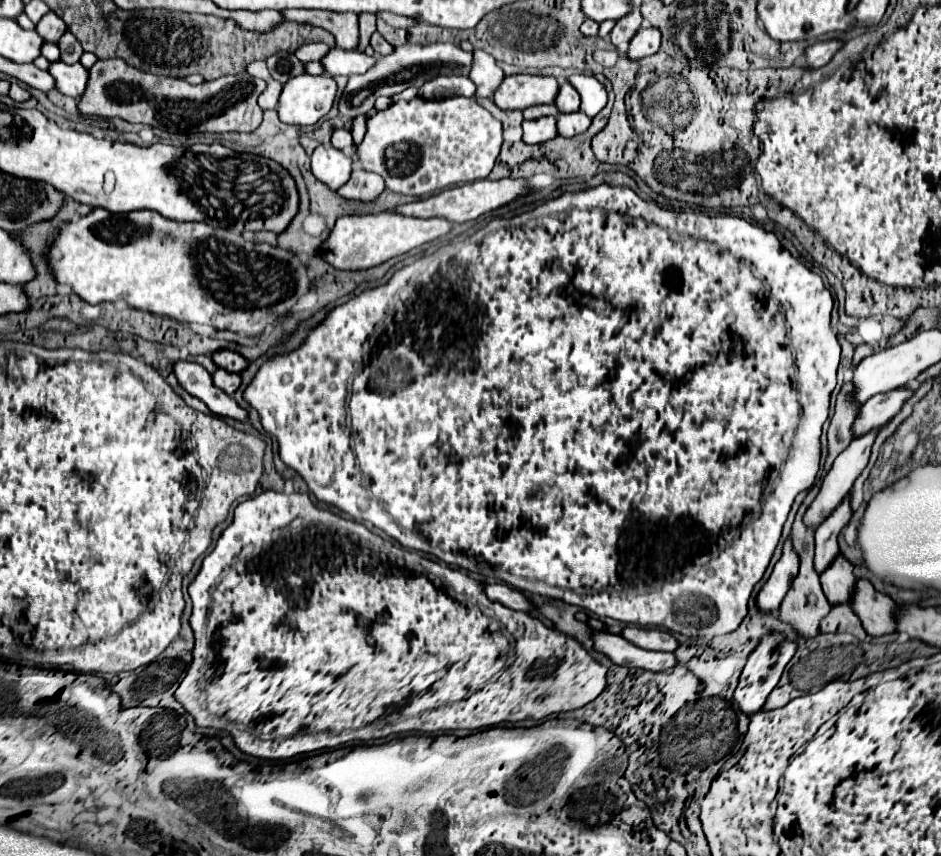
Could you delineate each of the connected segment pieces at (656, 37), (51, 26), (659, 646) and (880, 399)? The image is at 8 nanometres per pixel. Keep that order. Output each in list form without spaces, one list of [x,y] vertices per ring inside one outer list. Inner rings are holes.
[[[644,27],[640,29],[640,33],[636,33],[630,41],[630,49],[628,49],[628,59],[638,61],[642,57],[654,55],[660,47],[660,31],[652,29],[652,27]]]
[[[48,11],[38,23],[36,23],[36,31],[46,39],[46,41],[52,41],[52,43],[58,43],[58,39],[64,35],[66,31],[66,23],[54,13],[54,11]]]
[[[626,627],[622,637],[632,641],[636,647],[650,649],[650,651],[676,651],[678,641],[668,631],[660,629],[644,629],[644,627]]]
[[[900,387],[870,397],[860,409],[860,421],[856,421],[854,435],[858,437],[860,433],[864,433],[864,429],[874,429],[876,425],[888,423],[912,395],[914,395],[912,387]]]

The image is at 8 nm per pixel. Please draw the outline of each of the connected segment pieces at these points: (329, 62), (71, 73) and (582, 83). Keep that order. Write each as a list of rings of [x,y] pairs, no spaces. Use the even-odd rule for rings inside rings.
[[[332,47],[322,59],[320,59],[324,71],[332,77],[336,75],[354,75],[354,73],[366,73],[374,63],[376,59],[374,57],[368,57],[366,53],[360,53],[360,51],[342,51],[342,49],[336,49]]]
[[[62,61],[50,65],[52,77],[56,77],[56,89],[68,97],[80,99],[88,85],[88,71],[76,63],[76,65],[64,65]]]
[[[572,75],[568,81],[580,93],[580,97],[582,97],[582,107],[580,109],[588,117],[596,117],[606,107],[608,93],[596,77],[592,77],[592,75]]]

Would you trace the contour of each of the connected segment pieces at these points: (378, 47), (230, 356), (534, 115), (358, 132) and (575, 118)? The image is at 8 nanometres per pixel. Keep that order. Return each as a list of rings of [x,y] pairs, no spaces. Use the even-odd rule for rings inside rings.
[[[376,31],[374,35],[372,35],[372,41],[370,41],[370,45],[372,45],[372,49],[376,51],[376,53],[380,53],[380,55],[388,55],[388,53],[392,53],[394,51],[394,47]]]
[[[222,349],[222,351],[216,351],[216,353],[212,355],[212,359],[214,359],[214,363],[216,363],[218,367],[226,369],[228,373],[242,373],[242,371],[248,367],[248,361],[246,361],[240,353],[236,353],[236,351],[226,351],[226,349]]]
[[[534,105],[534,107],[526,107],[524,111],[524,119],[538,119],[542,115],[558,115],[556,105]]]
[[[354,117],[354,119],[352,119],[352,129],[350,129],[350,133],[352,133],[356,145],[358,145],[358,143],[362,141],[362,137],[366,135],[366,119],[368,119],[368,117]]]
[[[576,111],[576,113],[560,113],[556,117],[556,129],[564,137],[574,137],[578,133],[584,133],[590,127],[590,123],[592,121],[582,111]]]

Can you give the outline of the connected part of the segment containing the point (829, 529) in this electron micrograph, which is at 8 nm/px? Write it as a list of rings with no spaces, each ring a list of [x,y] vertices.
[[[846,495],[844,501],[818,525],[816,529],[816,571],[822,573],[832,561],[834,557],[840,553],[838,549],[838,535],[840,531],[848,525],[850,517],[852,517],[852,507],[850,507],[850,497]]]

